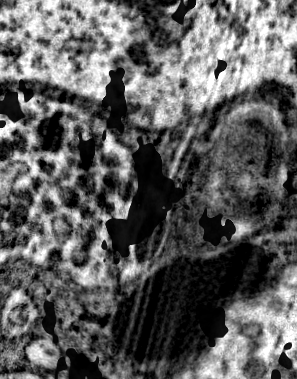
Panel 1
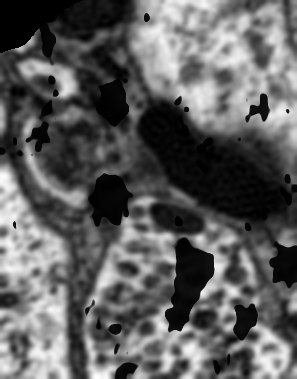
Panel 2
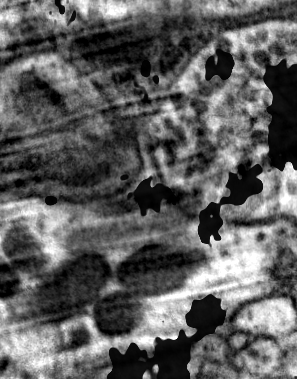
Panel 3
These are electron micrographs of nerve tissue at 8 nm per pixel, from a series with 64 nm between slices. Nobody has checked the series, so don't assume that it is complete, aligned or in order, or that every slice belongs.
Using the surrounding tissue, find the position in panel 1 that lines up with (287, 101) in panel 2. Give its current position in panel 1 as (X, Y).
(207, 376)

